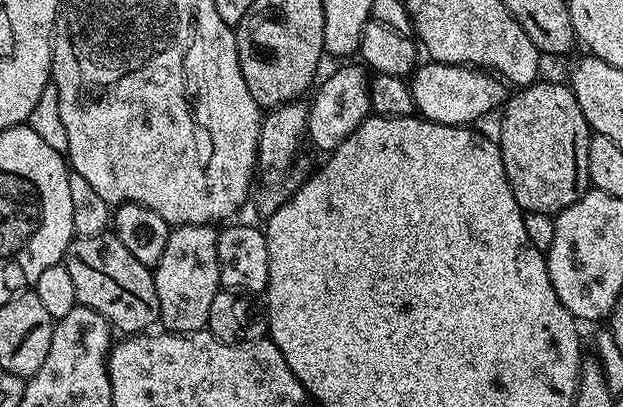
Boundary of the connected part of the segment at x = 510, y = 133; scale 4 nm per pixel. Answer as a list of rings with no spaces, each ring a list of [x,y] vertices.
[[[529,84],[527,88],[513,91],[507,97],[500,116],[500,157],[506,170],[506,178],[512,187],[514,198],[524,212],[537,212],[552,216],[561,212],[566,206],[574,206],[578,198],[588,191],[588,171],[586,170],[586,154],[590,129],[578,102],[574,98],[571,87],[564,84]]]

